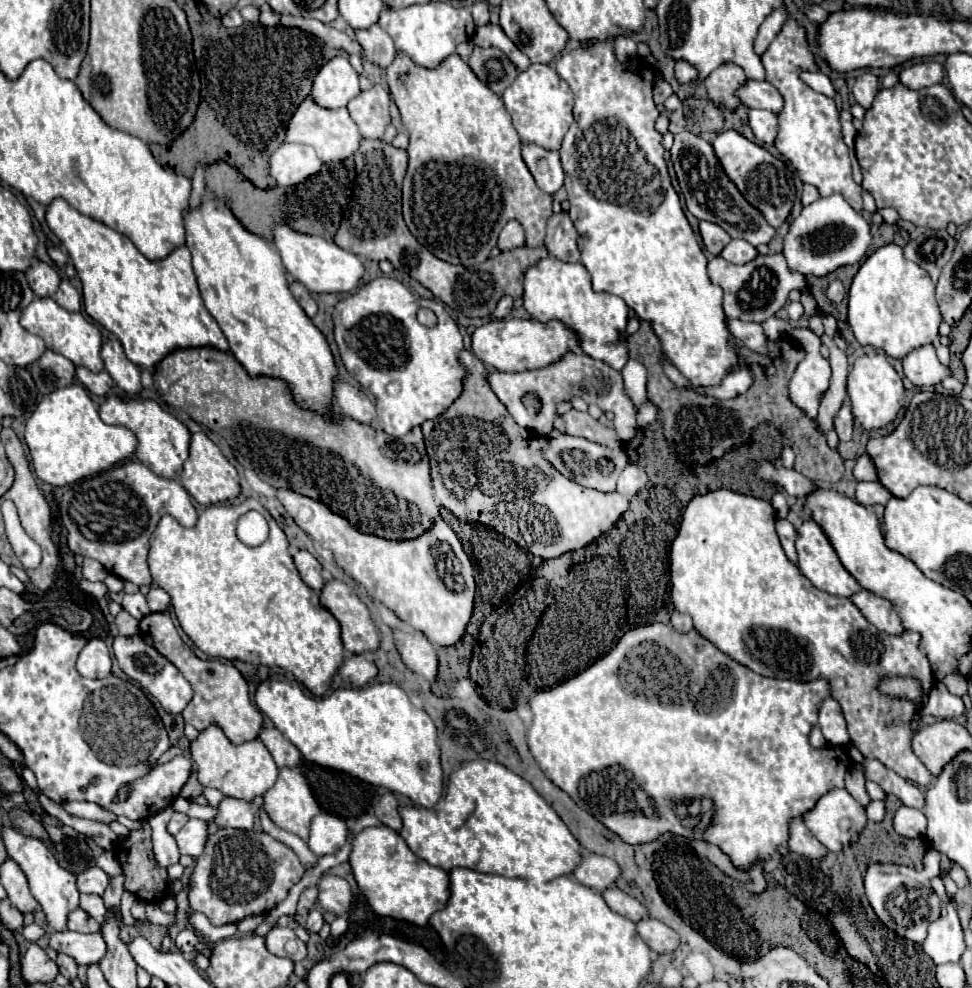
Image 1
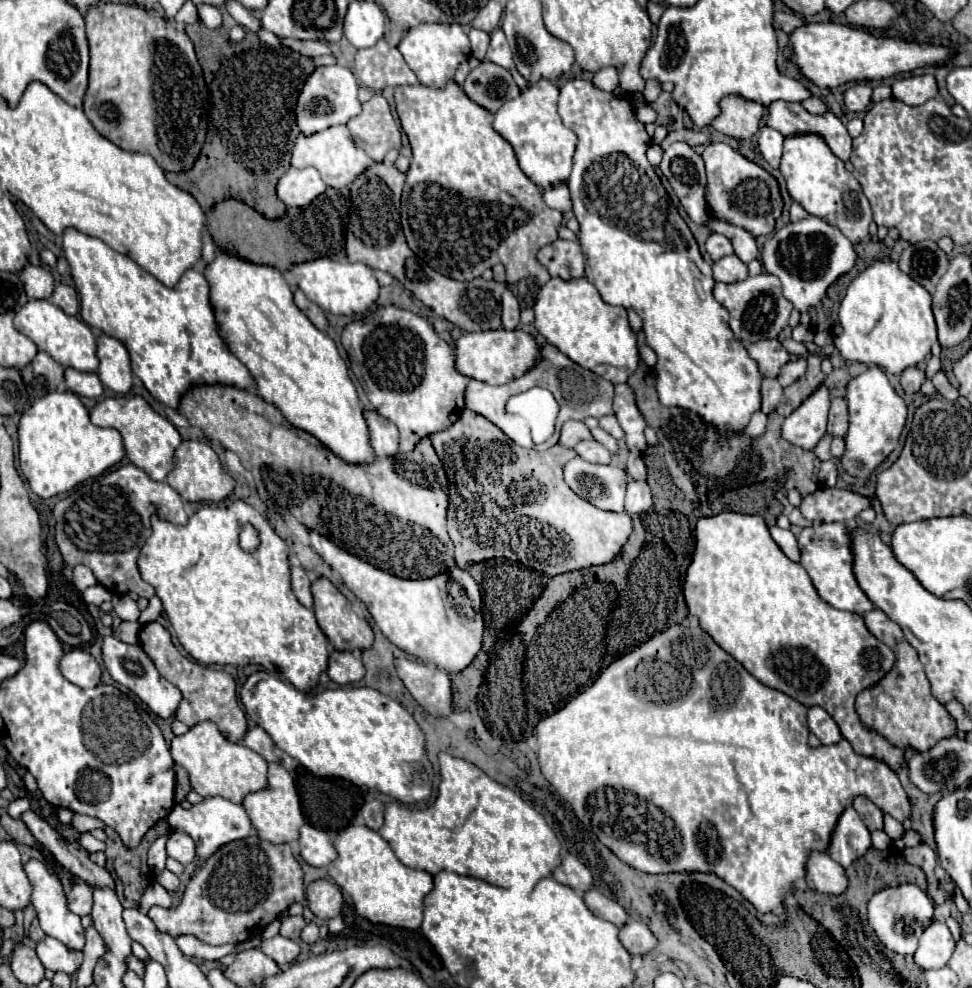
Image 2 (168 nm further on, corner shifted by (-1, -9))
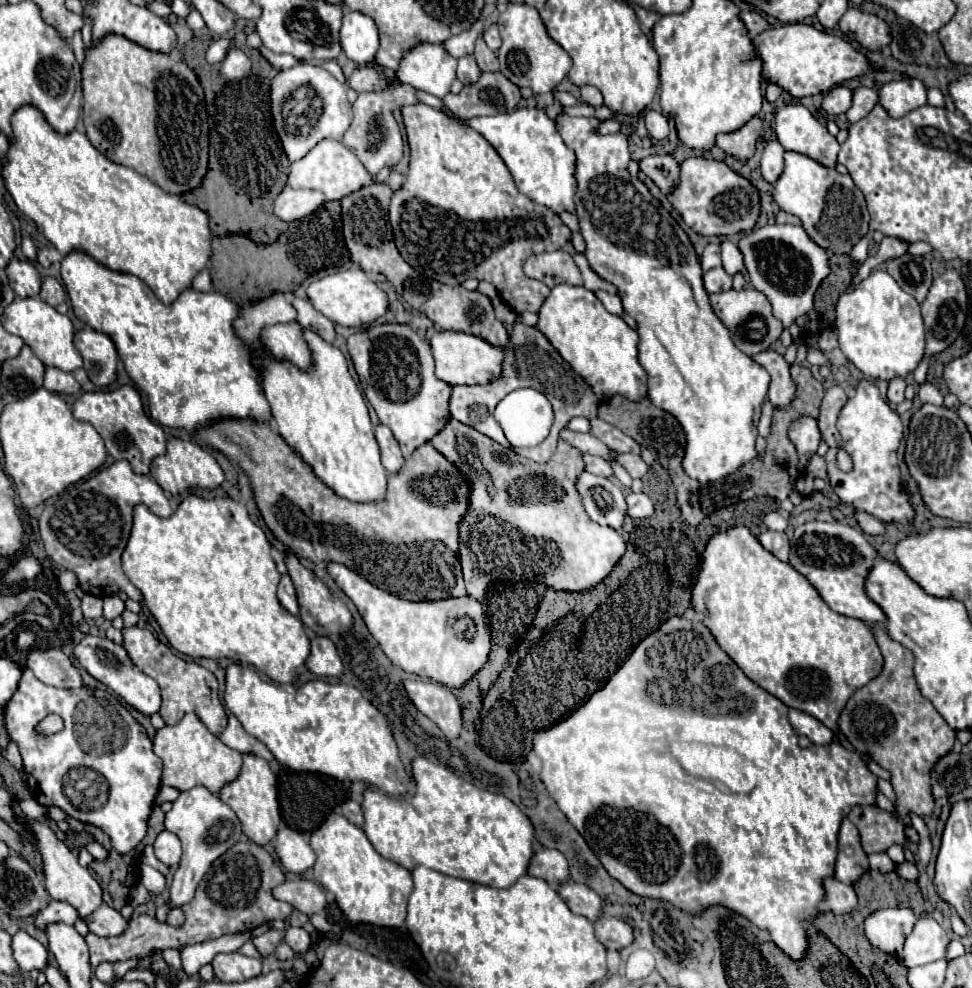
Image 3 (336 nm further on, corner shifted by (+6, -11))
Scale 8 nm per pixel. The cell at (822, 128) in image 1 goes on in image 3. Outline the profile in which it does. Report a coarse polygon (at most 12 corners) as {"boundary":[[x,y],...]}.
{"boundary":[[786,151],[772,191],[828,253],[850,253],[870,213],[850,175]]}

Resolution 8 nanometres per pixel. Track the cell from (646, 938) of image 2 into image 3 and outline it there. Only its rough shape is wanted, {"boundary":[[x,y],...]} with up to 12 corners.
{"boundary":[[600,915],[596,939],[606,949],[622,949],[634,941],[628,923]]}

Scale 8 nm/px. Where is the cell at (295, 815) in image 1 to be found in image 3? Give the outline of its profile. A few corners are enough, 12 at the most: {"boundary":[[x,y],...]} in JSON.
{"boundary":[[244,753],[240,775],[218,791],[258,845],[282,821],[276,775]]}

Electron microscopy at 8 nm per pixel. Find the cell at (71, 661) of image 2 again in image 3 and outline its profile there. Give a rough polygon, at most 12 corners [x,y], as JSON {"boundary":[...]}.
{"boundary":[[60,649],[32,651],[28,669],[52,687],[82,687]]}

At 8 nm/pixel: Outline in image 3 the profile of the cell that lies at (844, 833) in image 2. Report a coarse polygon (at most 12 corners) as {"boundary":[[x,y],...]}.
{"boundary":[[844,819],[836,879],[854,885],[868,871],[858,829]]}

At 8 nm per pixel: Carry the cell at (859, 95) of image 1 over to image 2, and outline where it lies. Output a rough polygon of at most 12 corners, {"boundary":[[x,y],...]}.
{"boundary":[[857,83],[845,91],[845,107],[855,113],[867,111],[873,89]]}

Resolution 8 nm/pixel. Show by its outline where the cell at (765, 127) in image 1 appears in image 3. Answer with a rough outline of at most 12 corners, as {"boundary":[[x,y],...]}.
{"boundary":[[770,141],[762,153],[762,177],[774,183],[784,171],[784,147]]}

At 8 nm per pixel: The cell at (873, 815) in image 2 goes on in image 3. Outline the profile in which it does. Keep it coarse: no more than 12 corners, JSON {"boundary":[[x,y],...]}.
{"boundary":[[884,629],[884,669],[838,733],[890,773],[894,813],[856,805],[868,855],[934,813],[930,771],[956,733],[922,697],[914,655]]}

